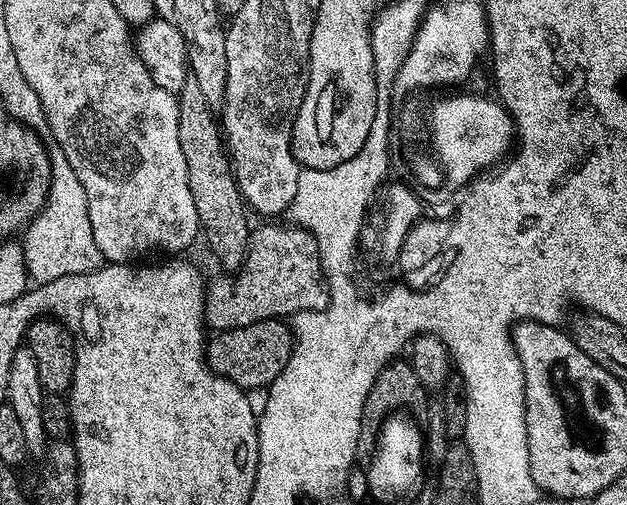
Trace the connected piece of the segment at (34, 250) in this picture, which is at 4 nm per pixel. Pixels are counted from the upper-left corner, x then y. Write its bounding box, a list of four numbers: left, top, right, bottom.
[23,140,103,283]

